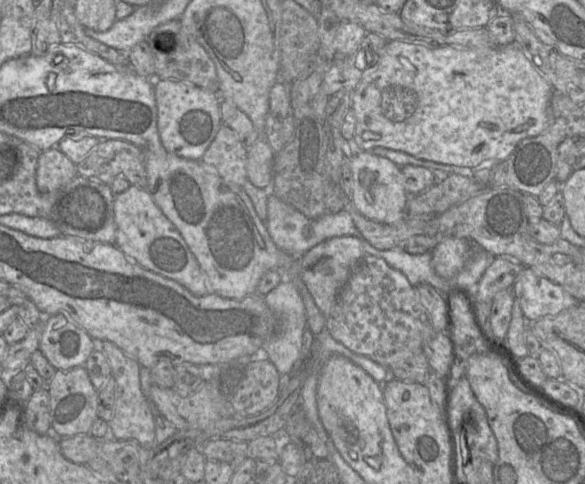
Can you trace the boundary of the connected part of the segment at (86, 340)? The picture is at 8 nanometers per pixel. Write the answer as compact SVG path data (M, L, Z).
M62 314L44 316L41 353L56 370L84 366L98 342Z

